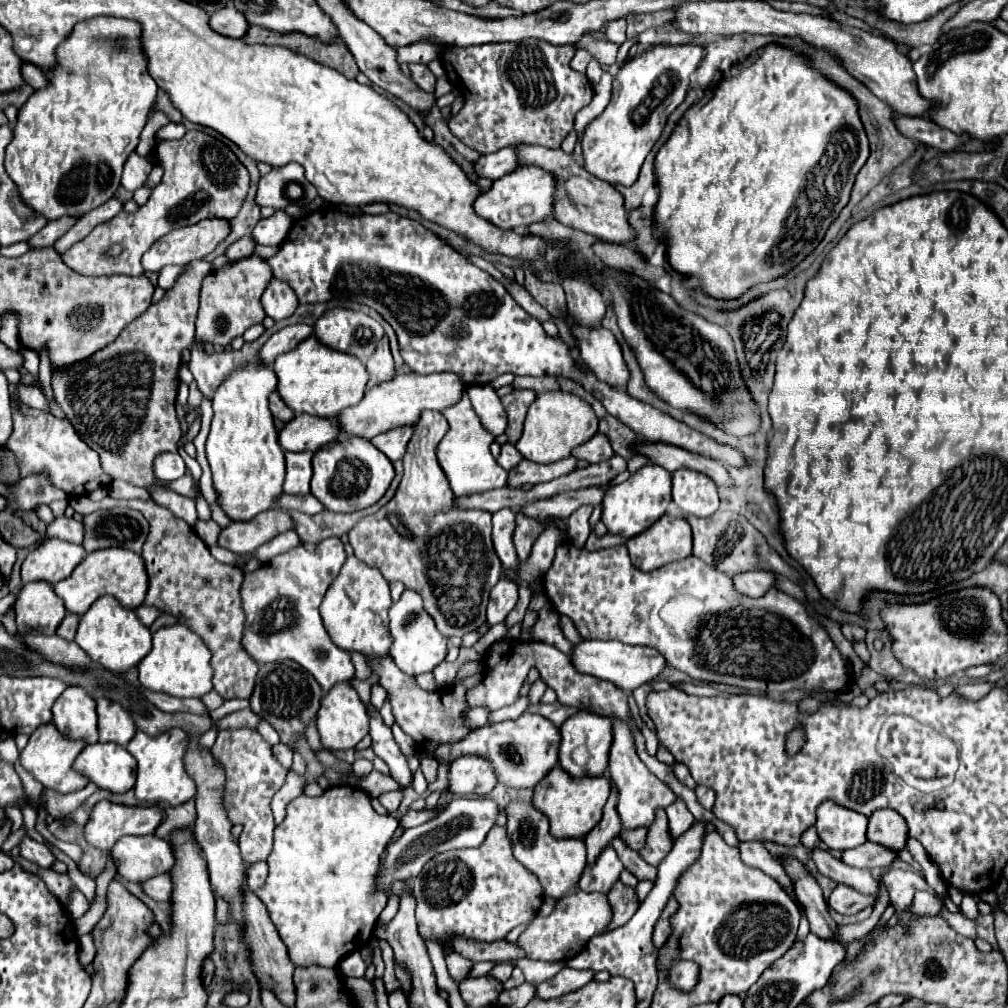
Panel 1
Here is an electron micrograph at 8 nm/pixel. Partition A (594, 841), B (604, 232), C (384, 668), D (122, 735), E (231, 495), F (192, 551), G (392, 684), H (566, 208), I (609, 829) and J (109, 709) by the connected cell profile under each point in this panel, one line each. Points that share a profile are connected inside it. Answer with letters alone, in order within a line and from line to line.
A I
B H
C G
D J
E
F

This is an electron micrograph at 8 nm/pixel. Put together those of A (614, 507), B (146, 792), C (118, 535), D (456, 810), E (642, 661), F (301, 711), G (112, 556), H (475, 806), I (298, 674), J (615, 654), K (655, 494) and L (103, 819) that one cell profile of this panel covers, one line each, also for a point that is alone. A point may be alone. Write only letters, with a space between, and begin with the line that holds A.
A K
B
C
D H
E J
F I
G
L

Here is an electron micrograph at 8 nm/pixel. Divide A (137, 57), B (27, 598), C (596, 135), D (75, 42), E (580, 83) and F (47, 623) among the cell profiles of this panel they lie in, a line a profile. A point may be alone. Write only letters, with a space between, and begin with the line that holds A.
A D
B F
C
E

